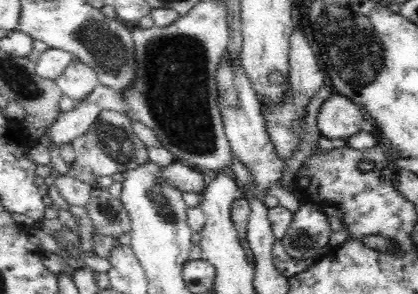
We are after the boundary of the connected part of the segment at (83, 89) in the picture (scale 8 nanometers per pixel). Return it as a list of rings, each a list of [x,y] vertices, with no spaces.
[[[80,61],[71,62],[54,82],[62,96],[77,102],[92,94],[100,84],[94,68]]]

